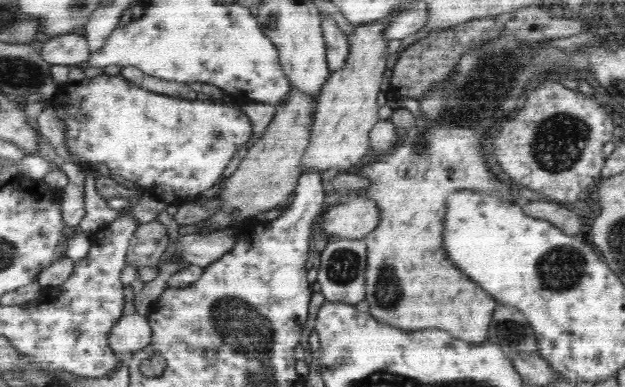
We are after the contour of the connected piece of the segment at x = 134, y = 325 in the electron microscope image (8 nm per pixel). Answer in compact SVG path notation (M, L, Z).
M140 314L122 315L108 333L108 346L118 356L129 356L152 343L148 318Z

